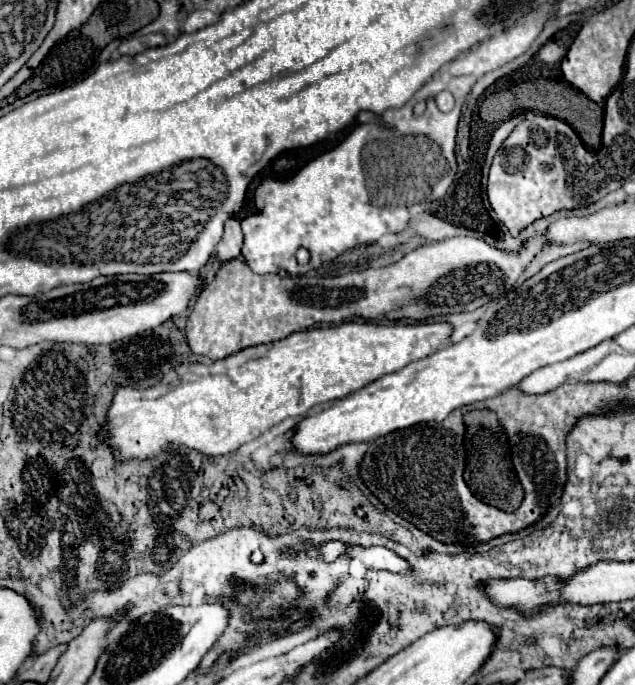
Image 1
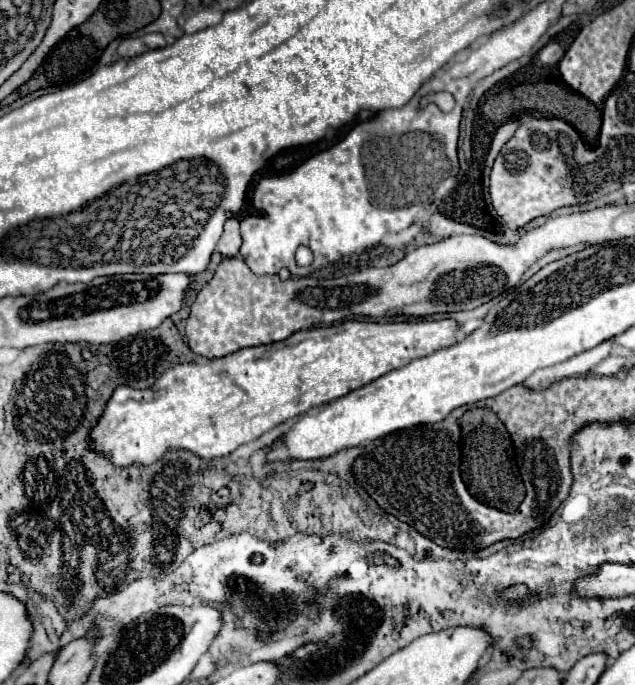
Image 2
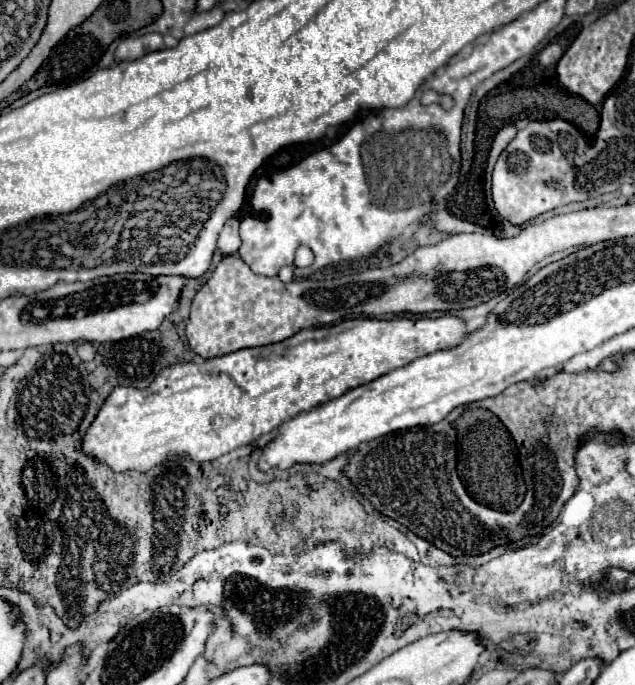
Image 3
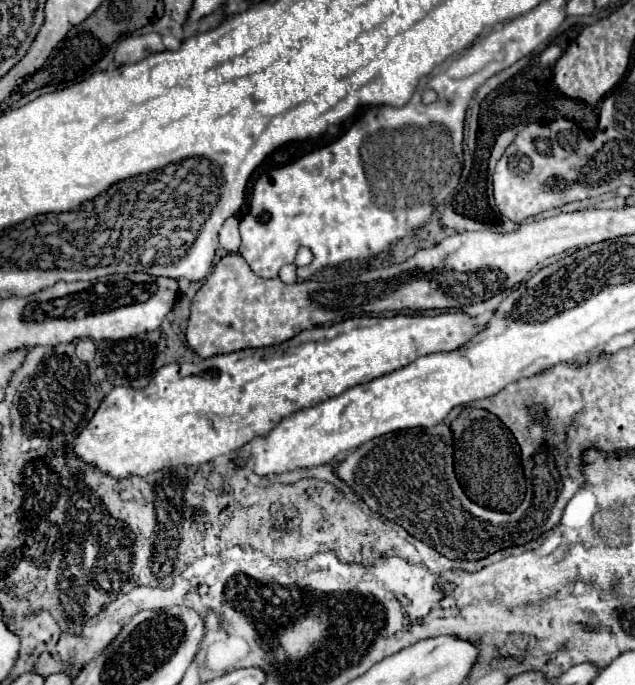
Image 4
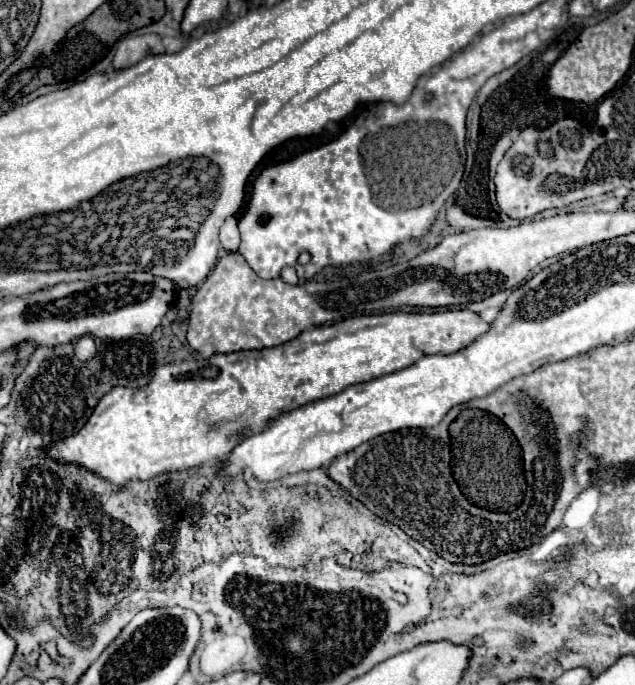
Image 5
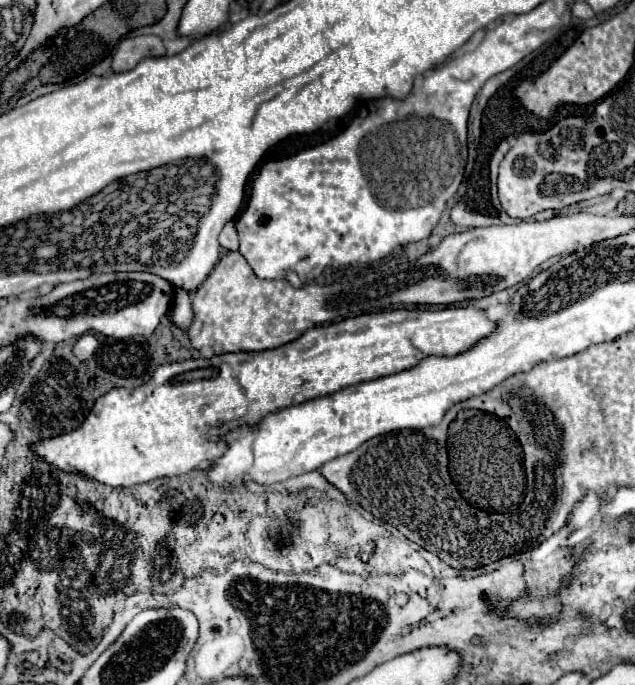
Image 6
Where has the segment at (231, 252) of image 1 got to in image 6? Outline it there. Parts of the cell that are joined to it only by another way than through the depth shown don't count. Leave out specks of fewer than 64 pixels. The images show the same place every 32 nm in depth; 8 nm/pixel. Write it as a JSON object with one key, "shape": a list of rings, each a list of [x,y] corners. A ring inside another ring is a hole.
{"shape":[[[232,220],[224,226],[224,230],[220,234],[220,244],[222,244],[222,248],[238,250],[238,236],[236,236],[236,228],[234,228],[234,222]]]}

